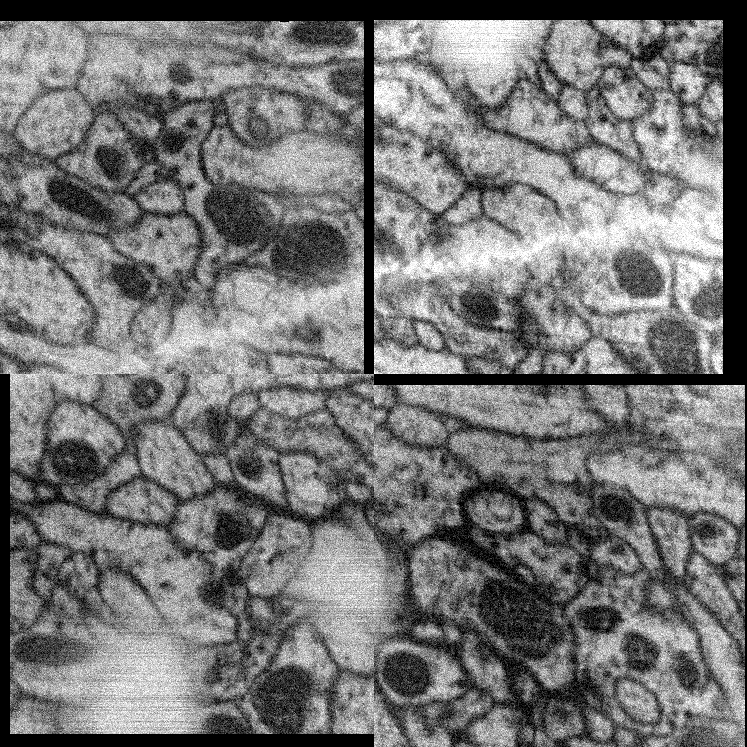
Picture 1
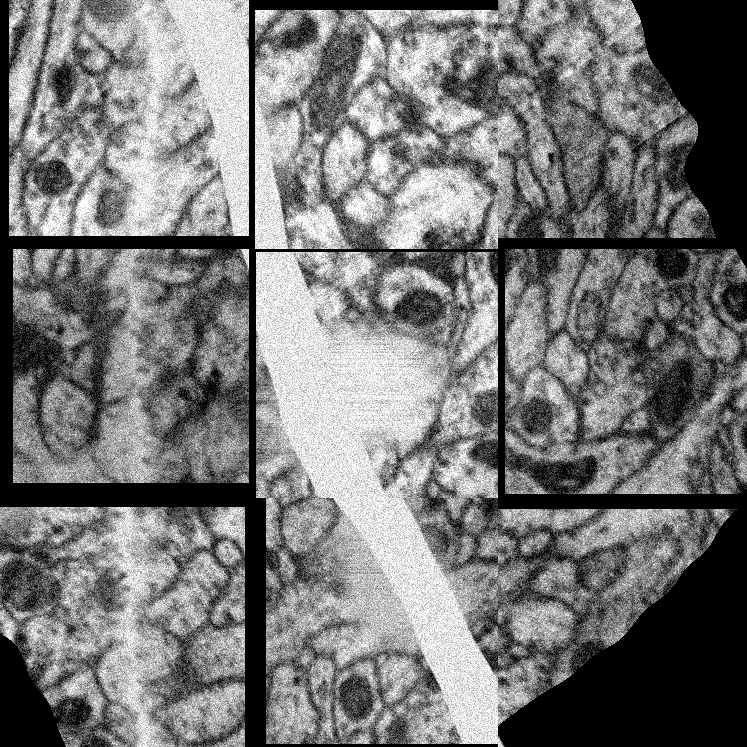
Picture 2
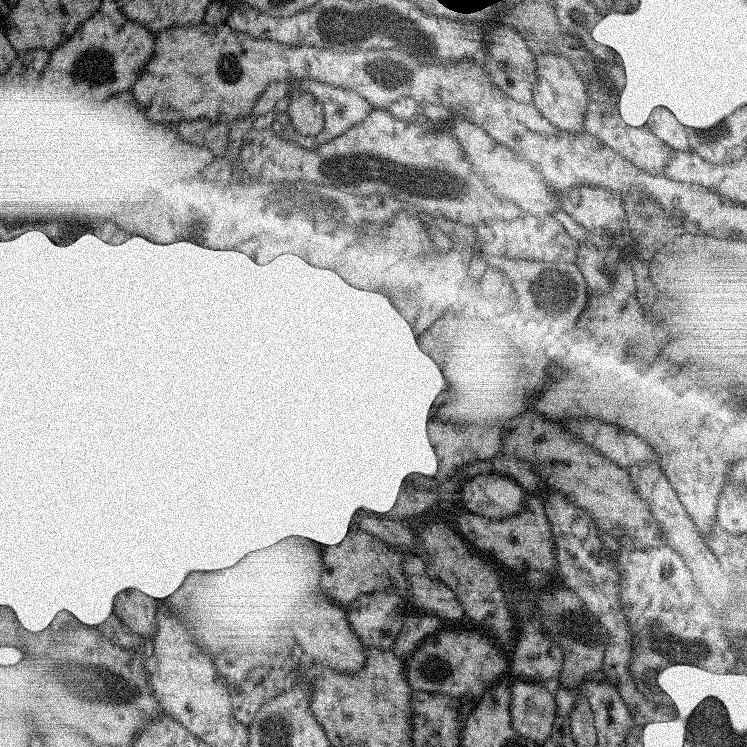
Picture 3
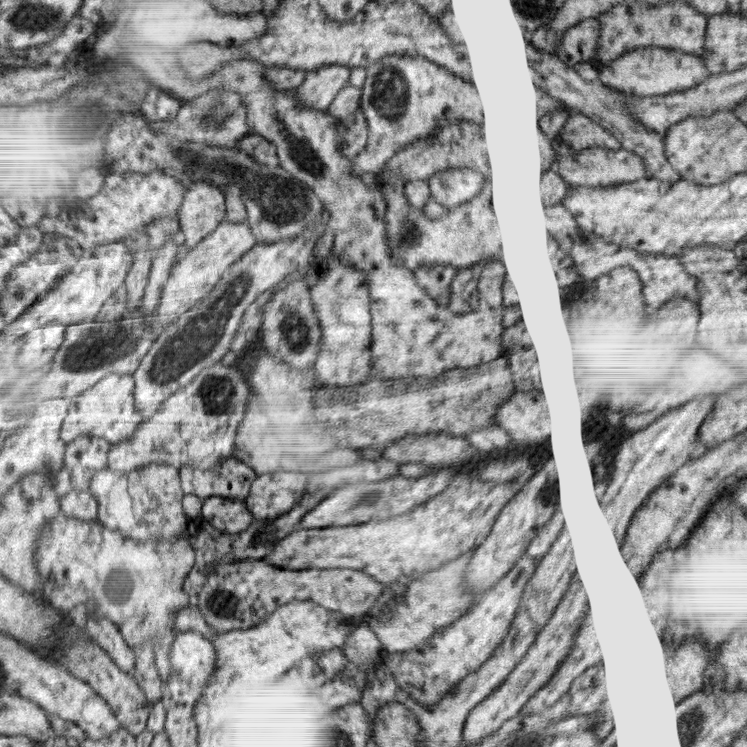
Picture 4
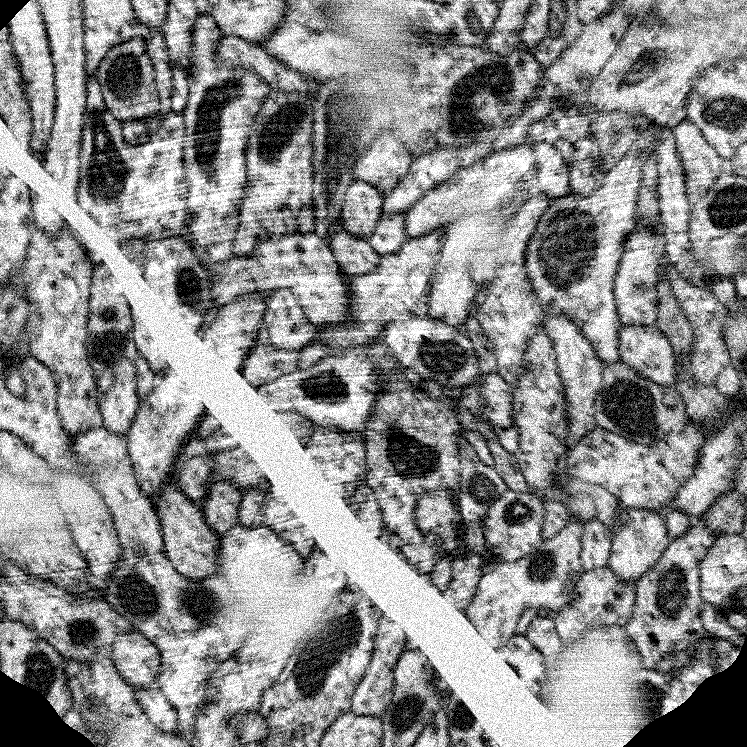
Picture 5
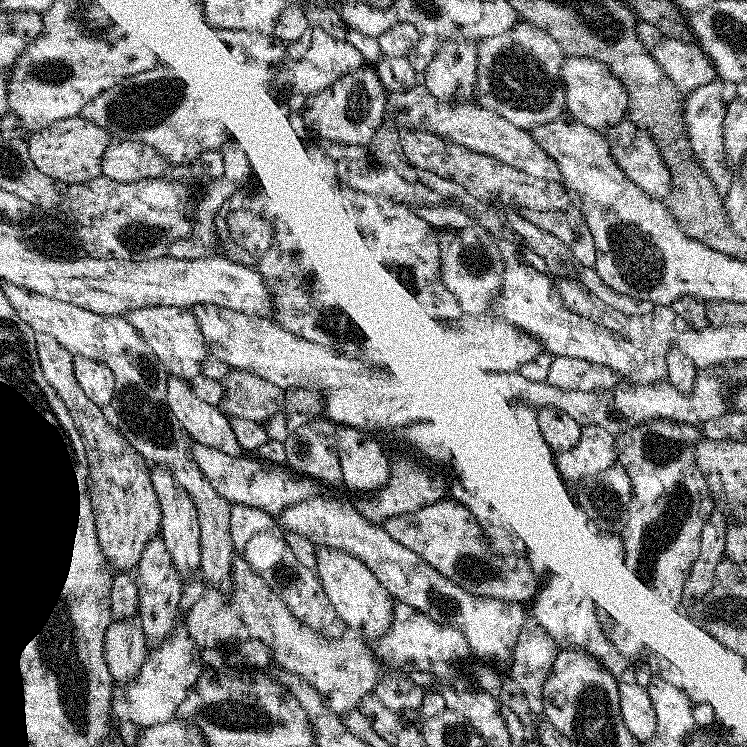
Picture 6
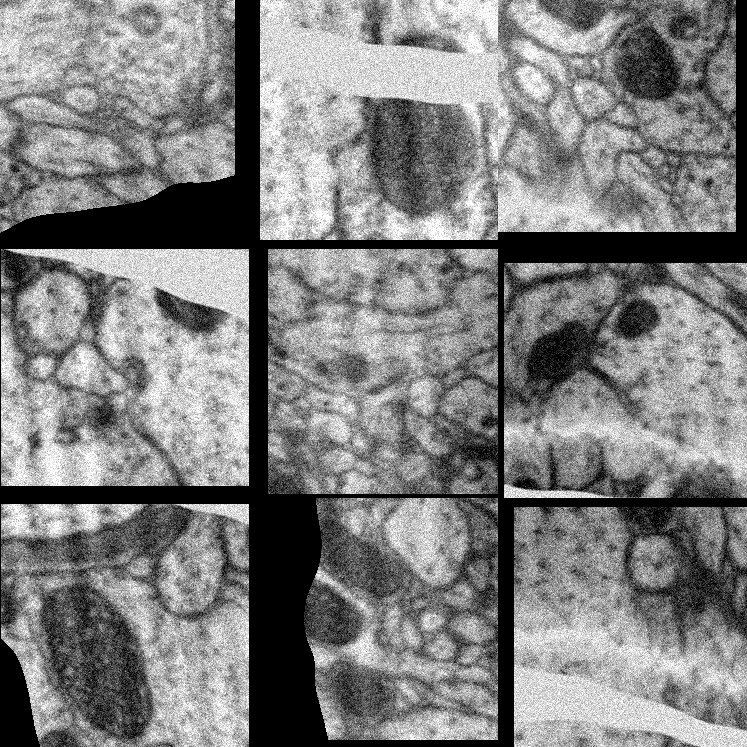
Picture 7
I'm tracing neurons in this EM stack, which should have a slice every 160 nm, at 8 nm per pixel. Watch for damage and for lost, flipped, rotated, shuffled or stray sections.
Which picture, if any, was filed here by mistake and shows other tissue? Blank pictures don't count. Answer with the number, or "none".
7

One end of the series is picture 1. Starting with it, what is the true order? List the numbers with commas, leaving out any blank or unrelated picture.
1, 3, 6, 5, 2, 4

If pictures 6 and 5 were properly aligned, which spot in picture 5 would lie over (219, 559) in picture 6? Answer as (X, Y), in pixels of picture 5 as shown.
(74, 421)

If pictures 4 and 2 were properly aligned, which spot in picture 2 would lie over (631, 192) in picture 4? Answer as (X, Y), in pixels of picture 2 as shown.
(168, 572)

